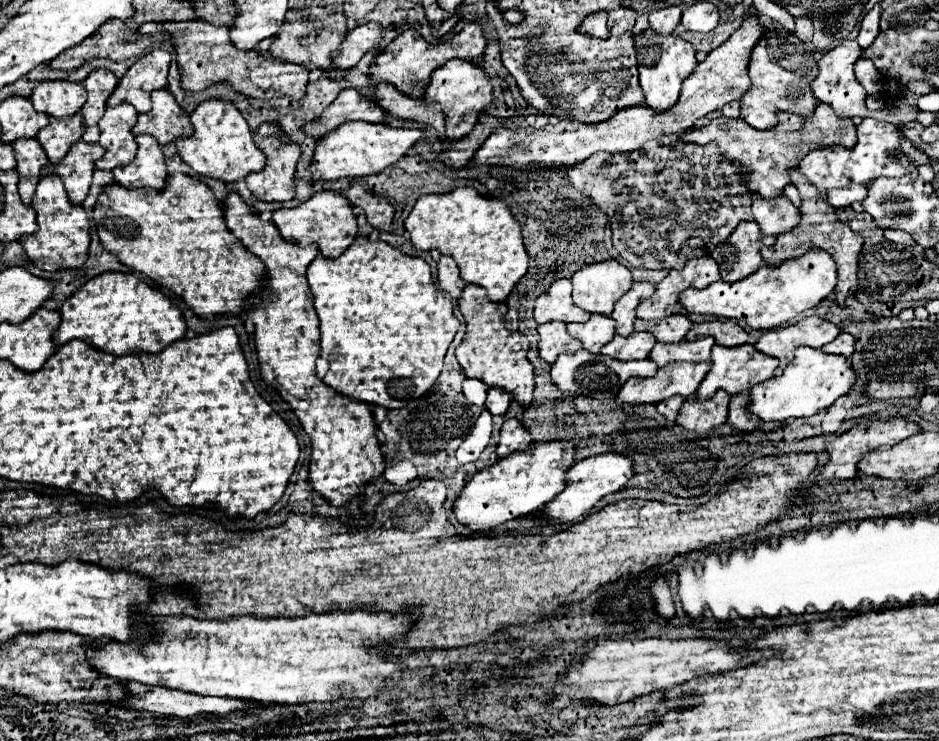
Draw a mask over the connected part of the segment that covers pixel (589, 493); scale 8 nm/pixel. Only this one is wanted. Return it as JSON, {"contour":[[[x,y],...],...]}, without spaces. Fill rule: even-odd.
{"contour":[[[597,454],[591,458],[585,458],[573,468],[569,468],[569,476],[565,476],[565,492],[561,496],[555,496],[543,510],[539,510],[539,520],[545,524],[563,524],[563,522],[577,522],[585,518],[585,514],[593,508],[597,500],[601,500],[607,494],[613,494],[625,486],[625,482],[633,476],[633,460],[631,456],[623,454]]]}

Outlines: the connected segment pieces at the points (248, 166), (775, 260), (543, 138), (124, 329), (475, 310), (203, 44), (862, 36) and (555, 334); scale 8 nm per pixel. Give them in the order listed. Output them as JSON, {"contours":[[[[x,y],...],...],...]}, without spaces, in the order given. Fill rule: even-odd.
{"contours":[[[[207,100],[195,108],[191,114],[191,124],[195,128],[193,136],[175,140],[177,152],[183,162],[187,162],[199,176],[217,178],[223,182],[237,182],[265,166],[263,152],[253,144],[253,134],[241,116],[241,112],[227,100]]],[[[803,176],[797,178],[795,184],[801,190],[801,224],[795,230],[777,236],[777,242],[773,246],[763,246],[761,254],[769,266],[777,266],[777,264],[783,264],[785,260],[793,260],[797,256],[803,256],[805,252],[815,250],[815,248],[829,252],[837,264],[837,270],[839,270],[839,284],[837,284],[837,292],[835,292],[835,302],[841,308],[845,308],[847,306],[845,300],[851,298],[859,288],[857,264],[859,264],[859,252],[863,246],[863,236],[855,234],[847,224],[843,224],[837,218],[835,208],[827,200],[823,200],[819,196],[819,192],[807,180],[803,180]]],[[[749,16],[737,32],[733,32],[721,46],[709,52],[709,56],[699,62],[699,66],[693,70],[693,74],[683,82],[681,96],[673,108],[669,108],[663,114],[653,112],[651,108],[633,106],[617,112],[613,118],[599,122],[599,124],[583,124],[575,120],[561,120],[555,126],[545,126],[541,130],[535,128],[521,128],[521,130],[507,130],[497,128],[483,146],[475,152],[473,160],[469,164],[479,166],[509,166],[513,170],[545,170],[545,168],[559,168],[559,166],[575,166],[583,160],[587,160],[595,152],[633,152],[641,148],[647,140],[653,140],[661,134],[677,134],[687,132],[695,120],[721,110],[725,104],[739,100],[751,80],[747,74],[751,48],[757,44],[757,38],[761,38],[767,32],[767,26],[759,24],[759,16]]],[[[103,272],[95,276],[69,296],[59,312],[61,324],[53,332],[55,346],[63,346],[65,342],[77,338],[115,356],[139,352],[155,354],[171,342],[181,340],[187,332],[183,314],[165,294],[125,272]]],[[[467,286],[459,300],[459,310],[467,322],[467,332],[463,342],[457,346],[455,356],[465,370],[467,378],[483,380],[487,386],[503,388],[513,394],[513,400],[521,408],[529,408],[533,402],[533,366],[527,360],[529,340],[521,332],[505,330],[507,304],[491,302],[487,292],[479,286]]],[[[203,20],[191,22],[169,22],[165,32],[171,36],[171,44],[177,54],[181,88],[189,92],[201,92],[217,82],[229,82],[235,92],[241,92],[251,98],[277,98],[277,96],[295,96],[301,100],[305,96],[305,86],[309,72],[303,66],[283,62],[277,58],[265,58],[255,50],[239,50],[229,40],[227,26],[213,26]]],[[[875,4],[875,8],[863,16],[863,24],[861,24],[861,32],[857,36],[857,42],[861,48],[869,48],[869,44],[873,44],[873,40],[879,34],[879,16],[881,16],[881,6]]],[[[547,322],[537,326],[537,332],[539,332],[537,350],[539,350],[539,356],[549,364],[553,364],[559,354],[581,348],[581,344],[569,336],[565,326],[567,326],[565,322]]]]}

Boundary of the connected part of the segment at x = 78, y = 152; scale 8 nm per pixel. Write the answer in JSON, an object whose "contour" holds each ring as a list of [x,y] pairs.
{"contour":[[[79,140],[71,146],[71,152],[53,166],[53,172],[65,184],[67,196],[71,204],[81,204],[91,188],[91,176],[95,170],[95,160],[103,156],[103,148],[99,144],[87,144]]]}

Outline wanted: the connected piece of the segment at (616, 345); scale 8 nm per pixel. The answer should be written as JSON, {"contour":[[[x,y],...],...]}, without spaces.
{"contour":[[[633,332],[631,336],[615,336],[609,344],[601,348],[601,354],[617,360],[645,360],[653,350],[655,340],[649,332]]]}

